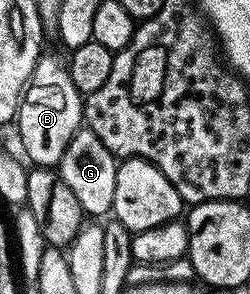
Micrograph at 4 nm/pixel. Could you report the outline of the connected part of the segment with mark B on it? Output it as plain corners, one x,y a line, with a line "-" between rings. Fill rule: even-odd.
39,55
32,82
26,85
22,100
18,104
18,136
22,139
22,148
26,151
25,159
39,168
54,168
64,158
68,142
72,142
78,129
83,127
82,93
72,86
69,67
58,56

